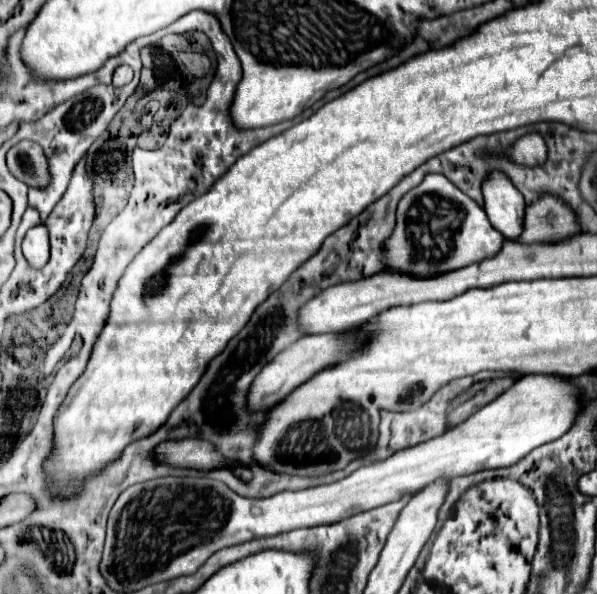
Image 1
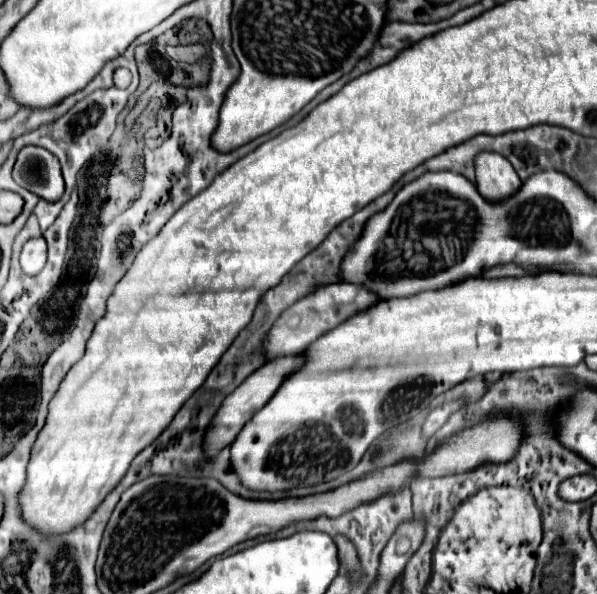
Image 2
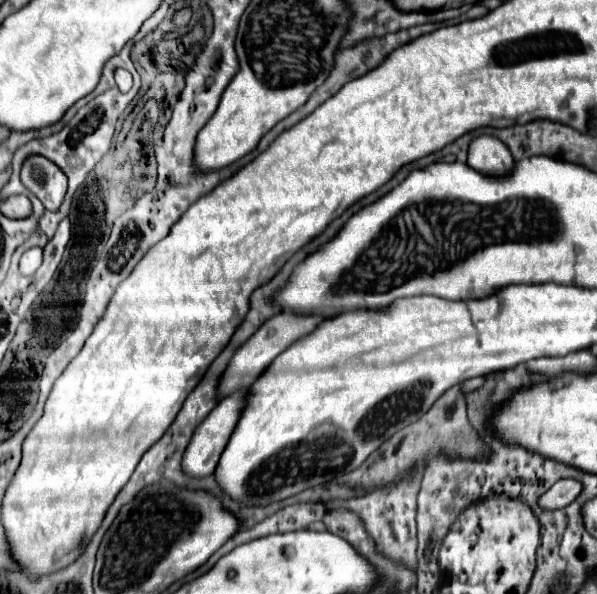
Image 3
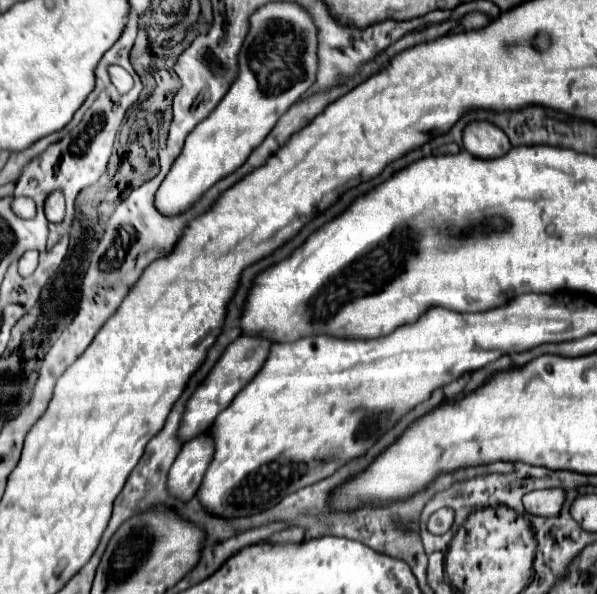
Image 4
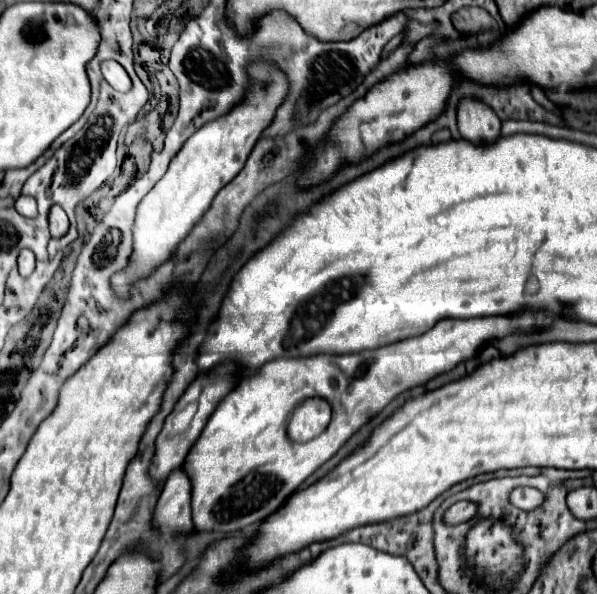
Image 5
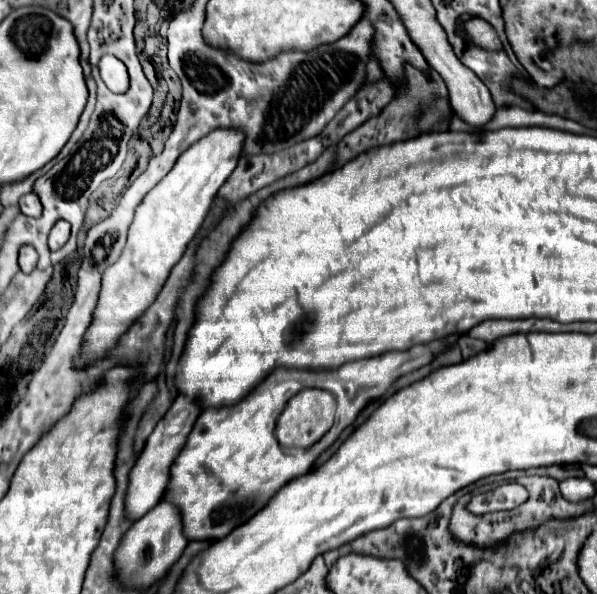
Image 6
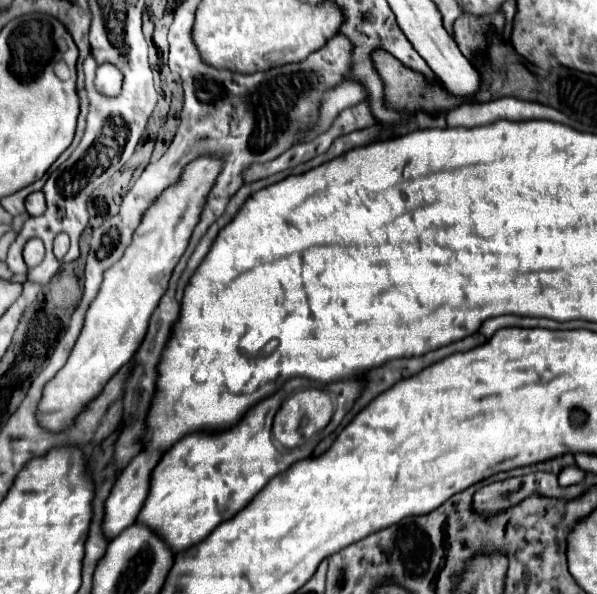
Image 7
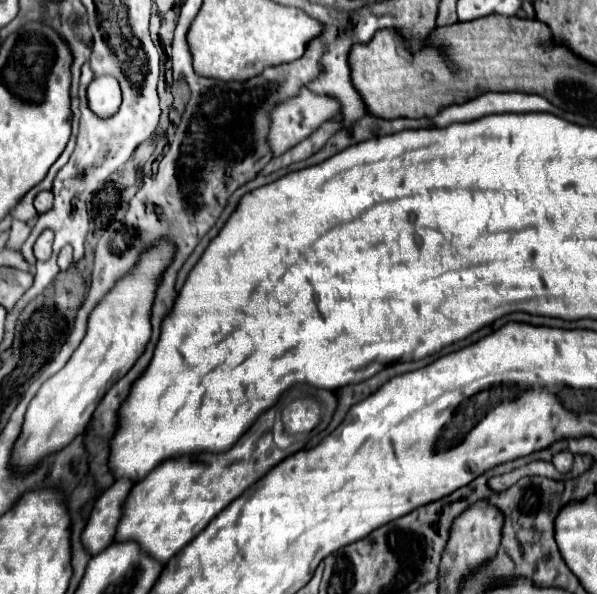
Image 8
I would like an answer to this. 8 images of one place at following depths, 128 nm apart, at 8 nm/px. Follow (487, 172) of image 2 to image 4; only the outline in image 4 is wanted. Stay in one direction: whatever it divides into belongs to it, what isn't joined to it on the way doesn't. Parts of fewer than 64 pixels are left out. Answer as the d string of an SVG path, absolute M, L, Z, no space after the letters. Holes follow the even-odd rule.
M470 122L464 130L464 150L476 158L500 158L512 148L508 136L490 122Z

